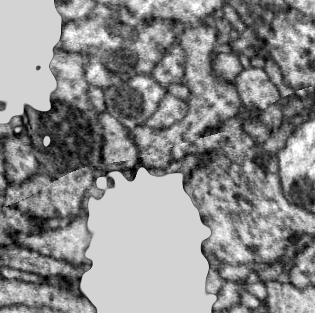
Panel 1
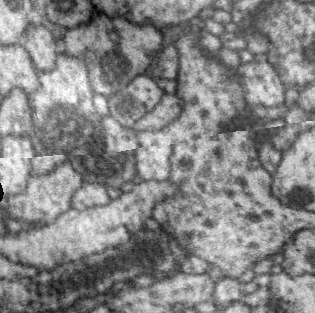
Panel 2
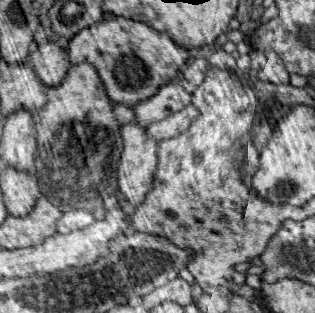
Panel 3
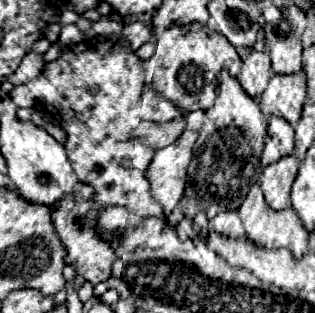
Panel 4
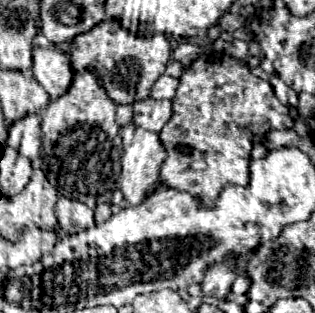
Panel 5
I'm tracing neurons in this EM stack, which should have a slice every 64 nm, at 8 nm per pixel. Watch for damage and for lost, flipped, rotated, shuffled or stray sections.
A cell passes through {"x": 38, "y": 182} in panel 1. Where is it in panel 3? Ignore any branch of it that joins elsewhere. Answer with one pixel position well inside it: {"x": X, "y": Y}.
{"x": 23, "y": 232}

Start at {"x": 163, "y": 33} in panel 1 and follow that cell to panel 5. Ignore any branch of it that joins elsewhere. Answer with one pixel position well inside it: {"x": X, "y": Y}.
{"x": 130, "y": 64}

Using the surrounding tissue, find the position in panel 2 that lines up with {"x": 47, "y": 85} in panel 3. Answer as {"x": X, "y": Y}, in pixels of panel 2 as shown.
{"x": 39, "y": 77}

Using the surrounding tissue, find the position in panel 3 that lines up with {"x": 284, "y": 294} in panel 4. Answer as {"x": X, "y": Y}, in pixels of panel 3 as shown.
{"x": 33, "y": 280}

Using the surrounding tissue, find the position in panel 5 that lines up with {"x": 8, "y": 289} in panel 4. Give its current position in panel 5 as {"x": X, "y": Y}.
{"x": 311, "y": 296}

